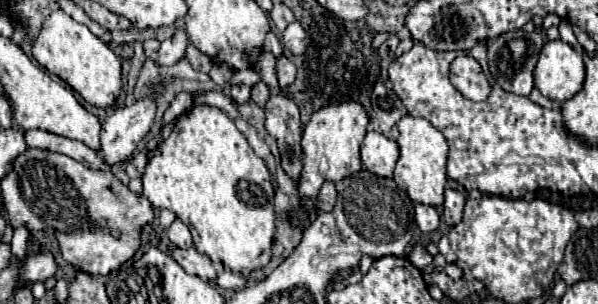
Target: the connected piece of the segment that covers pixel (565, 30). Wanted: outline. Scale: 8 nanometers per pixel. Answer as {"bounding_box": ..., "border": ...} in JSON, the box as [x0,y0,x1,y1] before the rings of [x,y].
{"bounding_box":[558,18,578,47],"border":[[[562,18],[560,20],[560,26],[558,26],[558,30],[560,30],[560,38],[564,40],[564,42],[568,42],[571,46],[575,47],[578,45],[578,41],[572,32],[572,26],[570,26],[570,22],[566,20],[566,18]]]}

